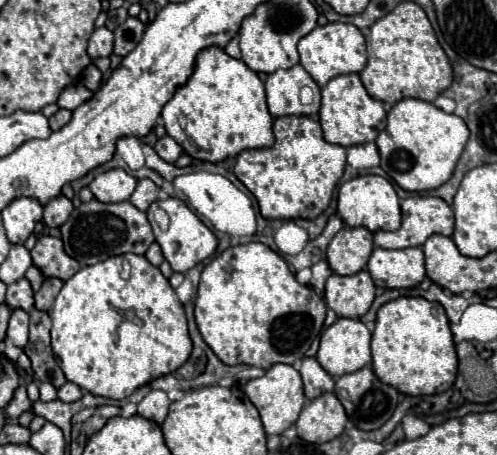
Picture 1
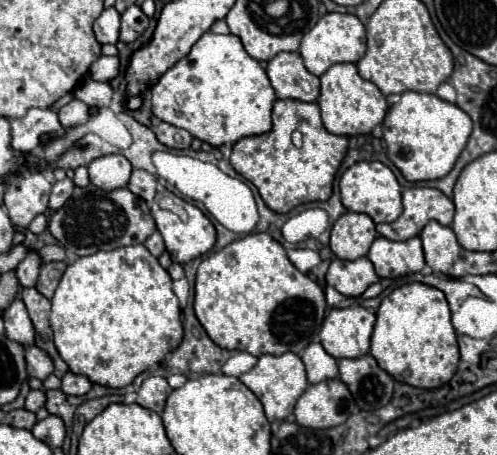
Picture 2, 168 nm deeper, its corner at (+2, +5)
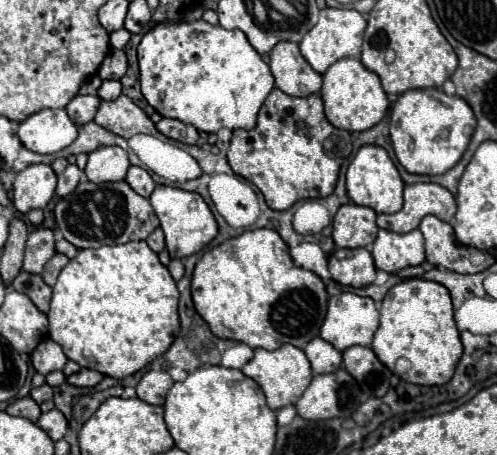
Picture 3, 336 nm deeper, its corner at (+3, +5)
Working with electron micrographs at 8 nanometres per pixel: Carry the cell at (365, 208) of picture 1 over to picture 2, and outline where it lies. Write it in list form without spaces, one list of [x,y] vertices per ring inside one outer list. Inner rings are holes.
[[[356,162],[352,164],[340,178],[340,196],[342,196],[342,204],[348,210],[354,212],[364,212],[368,214],[376,224],[378,222],[394,222],[400,214],[402,214],[402,194],[400,194],[400,184],[394,176],[394,172],[378,162]]]

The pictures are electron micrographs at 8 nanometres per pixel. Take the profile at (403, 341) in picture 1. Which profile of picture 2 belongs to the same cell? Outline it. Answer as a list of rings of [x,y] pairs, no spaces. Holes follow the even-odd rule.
[[[410,282],[386,296],[376,312],[370,354],[400,382],[416,388],[440,388],[456,372],[460,352],[456,332],[450,322],[450,308],[442,290]]]

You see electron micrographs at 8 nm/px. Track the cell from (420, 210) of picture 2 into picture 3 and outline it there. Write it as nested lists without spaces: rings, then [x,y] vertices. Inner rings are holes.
[[[419,182],[405,186],[405,204],[395,214],[379,214],[377,226],[389,232],[407,234],[419,226],[419,222],[433,214],[439,220],[449,222],[455,216],[455,198],[453,194],[431,182]]]

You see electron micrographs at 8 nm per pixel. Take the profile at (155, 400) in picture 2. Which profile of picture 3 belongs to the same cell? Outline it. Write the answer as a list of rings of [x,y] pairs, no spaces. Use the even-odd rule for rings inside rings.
[[[151,370],[137,384],[137,396],[147,404],[163,406],[165,404],[165,396],[167,396],[171,386],[173,386],[173,380],[165,370],[161,370],[161,372]]]

